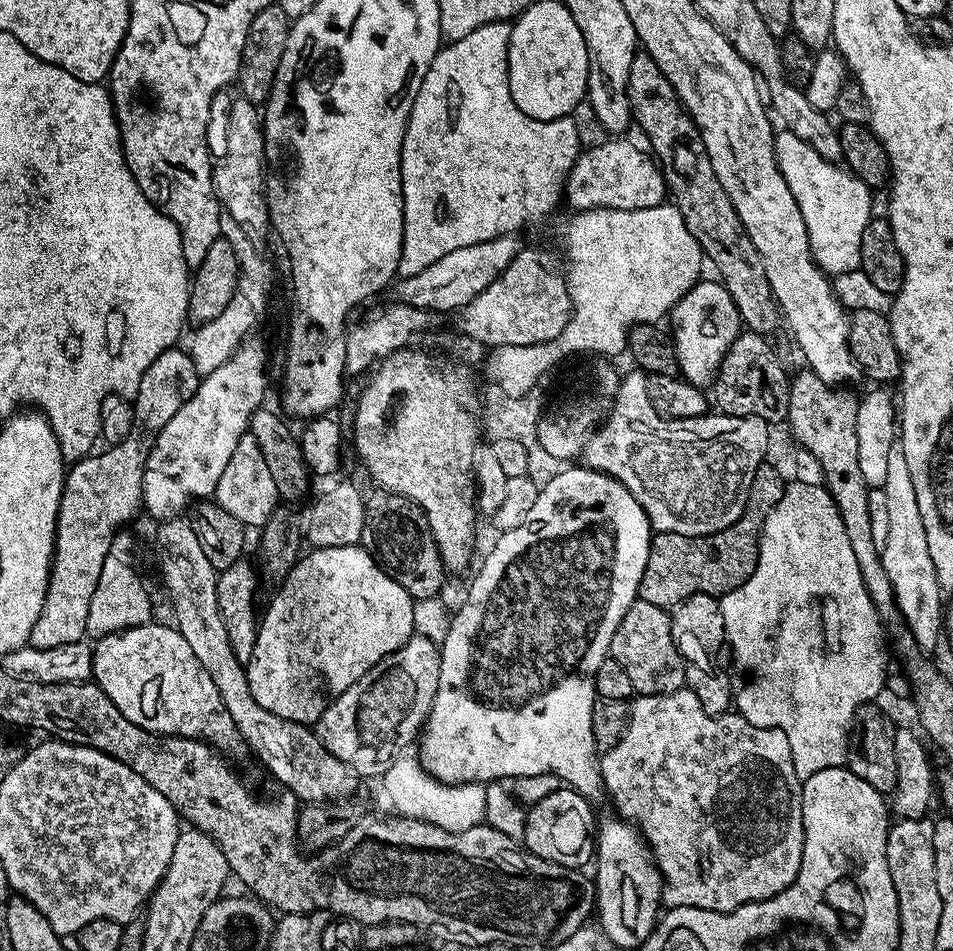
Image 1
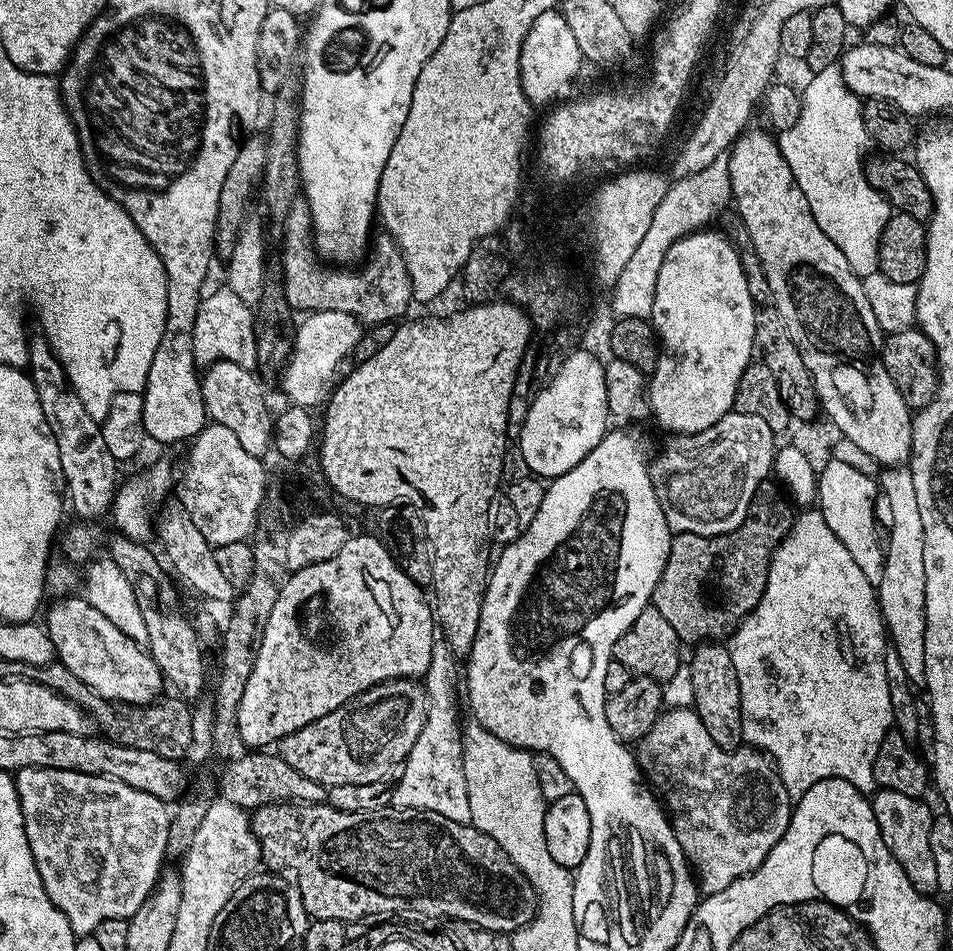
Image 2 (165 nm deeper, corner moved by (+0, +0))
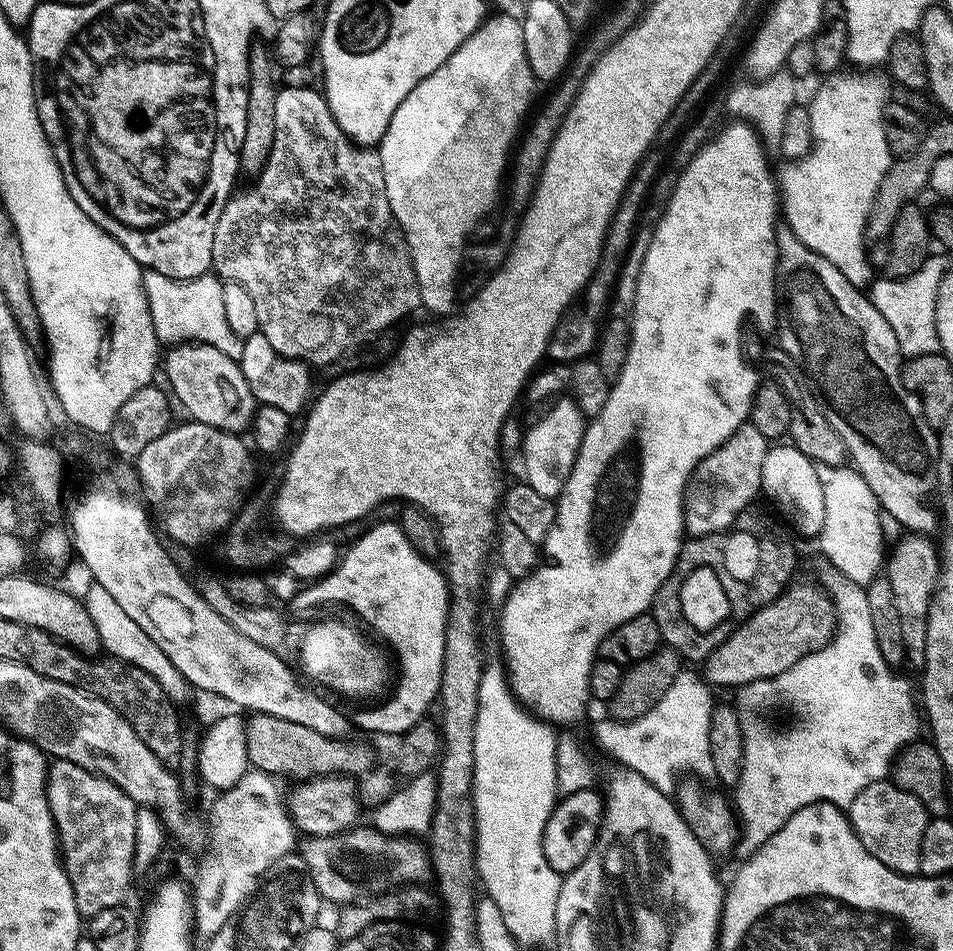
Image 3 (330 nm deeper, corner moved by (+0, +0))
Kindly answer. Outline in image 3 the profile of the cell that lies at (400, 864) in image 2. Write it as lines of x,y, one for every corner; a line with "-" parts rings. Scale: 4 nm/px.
357,826
347,828
345,832
339,832
333,836
314,836
303,841
304,860
316,888
320,891
325,901
333,900
336,906
345,906
356,901
362,901
367,897
379,896
380,893
389,892
400,888
405,884
417,884
427,881
428,876
433,875
432,858
427,847
419,844
419,839
411,835
388,836
371,826

